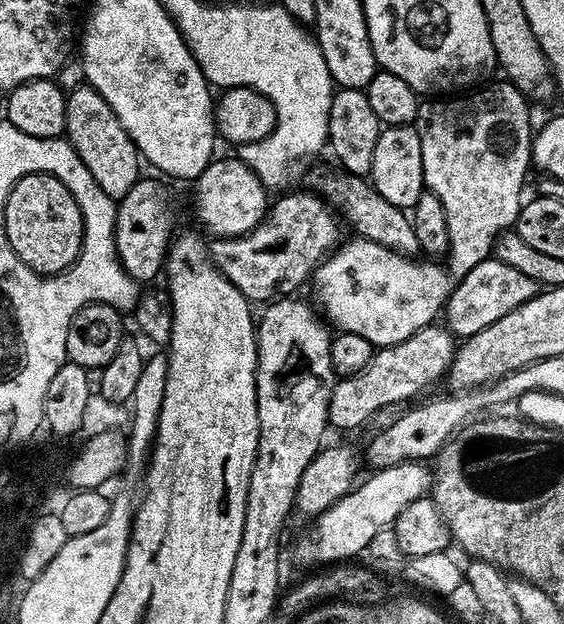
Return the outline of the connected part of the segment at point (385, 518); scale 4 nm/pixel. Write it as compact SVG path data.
M419 461L377 469L370 475L317 517L315 542L306 540L300 546L304 561L330 564L357 557L354 555L363 553L376 534L395 523L406 506L423 499L431 491L434 479L431 469Z

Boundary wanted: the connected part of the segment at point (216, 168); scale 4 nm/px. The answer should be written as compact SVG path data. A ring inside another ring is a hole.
M239 158L213 162L194 181L196 216L200 224L216 238L244 236L264 220L270 207L269 193L264 183ZM268 195L268 196L267 196Z

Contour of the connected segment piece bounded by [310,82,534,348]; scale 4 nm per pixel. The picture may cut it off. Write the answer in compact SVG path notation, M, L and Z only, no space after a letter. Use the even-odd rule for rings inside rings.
M511 82L503 83L489 83L467 94L456 94L451 98L425 99L416 115L414 126L422 138L422 146L430 150L431 167L433 164L440 168L439 191L446 206L448 243L450 257L452 256L448 268L454 275L451 276L440 262L433 262L428 258L403 256L378 242L363 238L351 238L348 241L345 239L321 260L310 277L312 292L317 300L315 303L322 309L327 323L333 329L362 334L362 338L366 338L366 342L376 348L391 348L393 344L410 338L418 330L429 327L435 321L432 319L439 312L441 315L445 311L448 295L454 287L454 277L466 275L474 270L474 266L478 266L478 262L489 259L494 252L496 237L515 225L522 207L520 187L523 186L524 175L532 164L534 123L532 124L532 116L528 113L529 101Z

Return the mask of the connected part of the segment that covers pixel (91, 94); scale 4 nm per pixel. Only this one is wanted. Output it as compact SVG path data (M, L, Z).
M85 82L80 87L67 93L64 105L66 106L66 122L64 130L68 143L74 146L78 158L86 162L86 170L94 174L94 182L106 190L106 194L119 198L141 179L140 164L142 157L136 151L136 143L126 134L122 122L118 122L118 114L110 110L110 102L98 94L92 85Z

